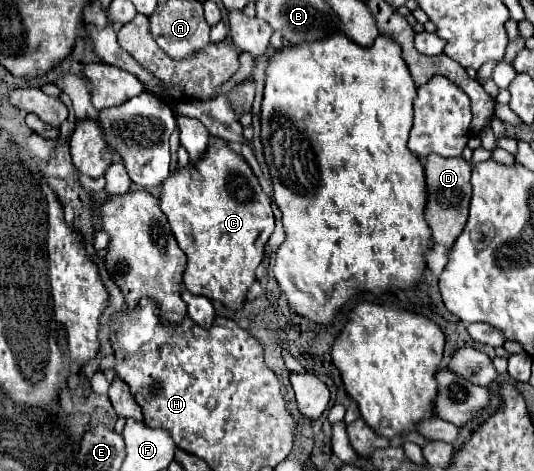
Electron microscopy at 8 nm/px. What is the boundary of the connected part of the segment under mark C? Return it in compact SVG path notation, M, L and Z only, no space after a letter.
M213 138L209 142L207 152L197 164L177 168L175 174L171 174L163 182L161 210L169 220L177 244L187 254L187 268L183 276L185 288L191 294L205 296L209 300L219 300L229 310L239 310L245 302L249 288L255 282L255 268L261 264L263 248L275 228L269 198L261 190L249 164L241 156L237 156L223 140Z

